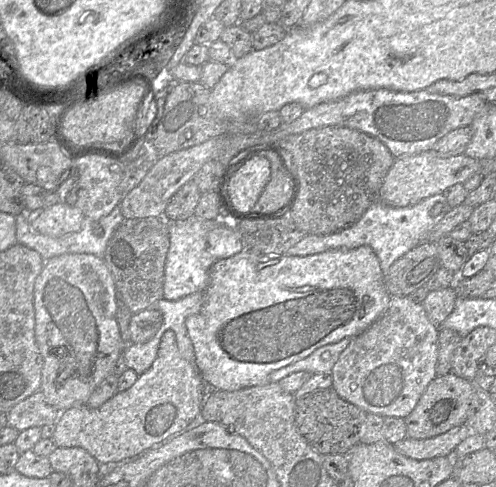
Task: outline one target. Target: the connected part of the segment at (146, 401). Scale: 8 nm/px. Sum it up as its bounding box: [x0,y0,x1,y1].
[51,330,206,465]

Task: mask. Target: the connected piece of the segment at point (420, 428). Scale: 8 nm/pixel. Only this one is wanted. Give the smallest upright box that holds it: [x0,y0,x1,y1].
[403,372,474,439]

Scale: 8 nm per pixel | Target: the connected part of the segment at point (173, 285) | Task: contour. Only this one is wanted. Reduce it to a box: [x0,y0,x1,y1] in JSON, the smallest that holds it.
[163,214,243,301]

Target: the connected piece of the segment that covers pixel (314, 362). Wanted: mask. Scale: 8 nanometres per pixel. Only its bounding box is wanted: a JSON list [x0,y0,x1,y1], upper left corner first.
[268,338,351,382]

